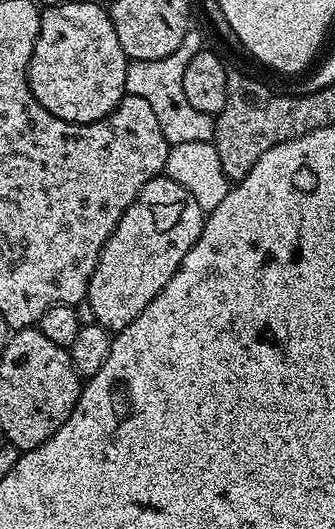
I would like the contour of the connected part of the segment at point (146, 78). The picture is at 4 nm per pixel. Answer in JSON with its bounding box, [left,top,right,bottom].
[126,30,215,146]

